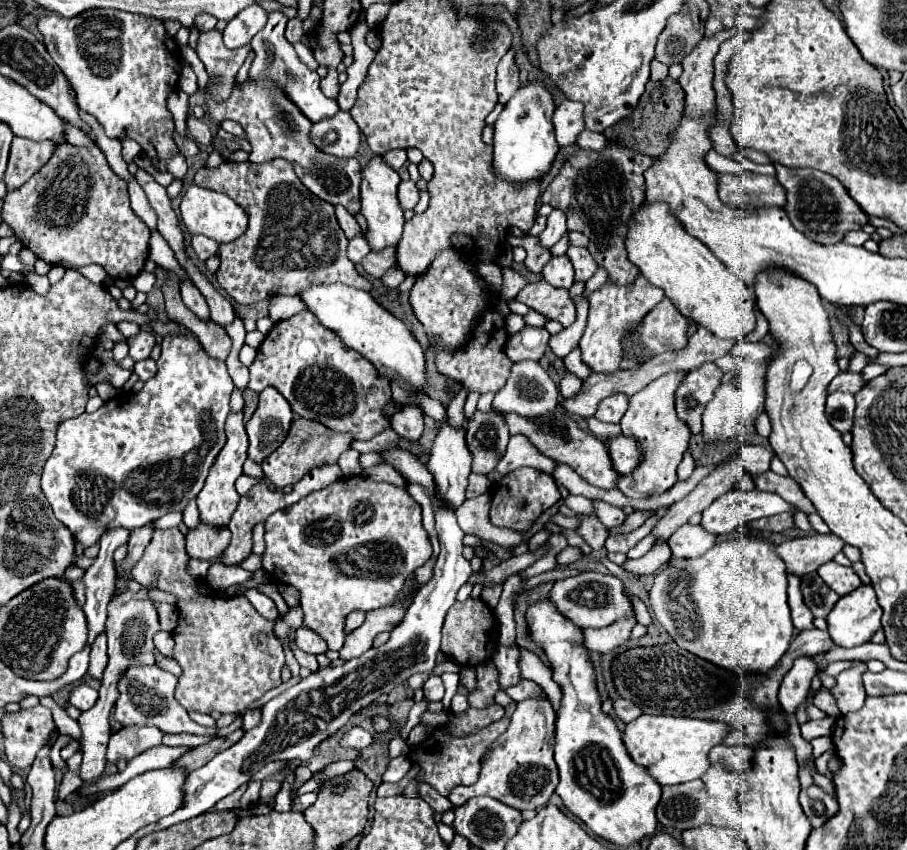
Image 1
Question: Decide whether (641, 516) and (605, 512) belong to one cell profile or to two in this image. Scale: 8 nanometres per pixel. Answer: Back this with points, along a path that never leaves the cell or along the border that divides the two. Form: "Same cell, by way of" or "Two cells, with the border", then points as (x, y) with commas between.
Two cells, with the border (609, 528), (616, 528), (622, 526), (627, 521), (627, 516)

